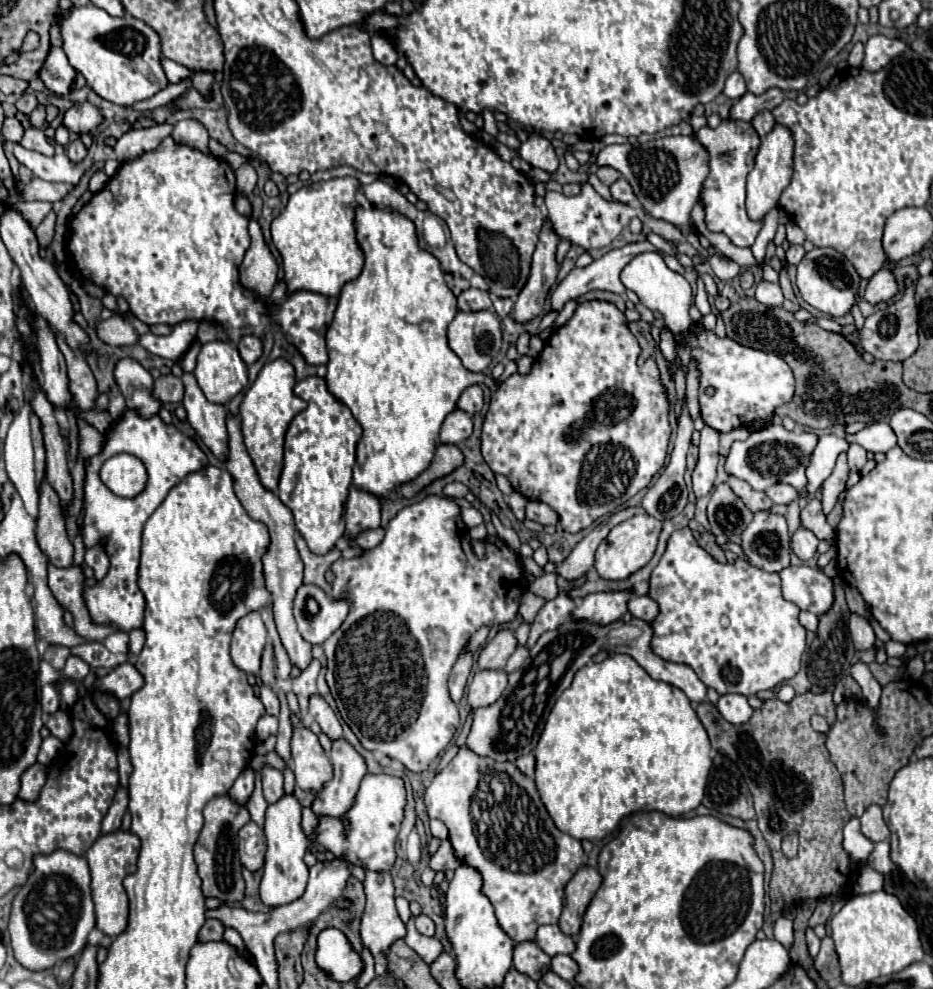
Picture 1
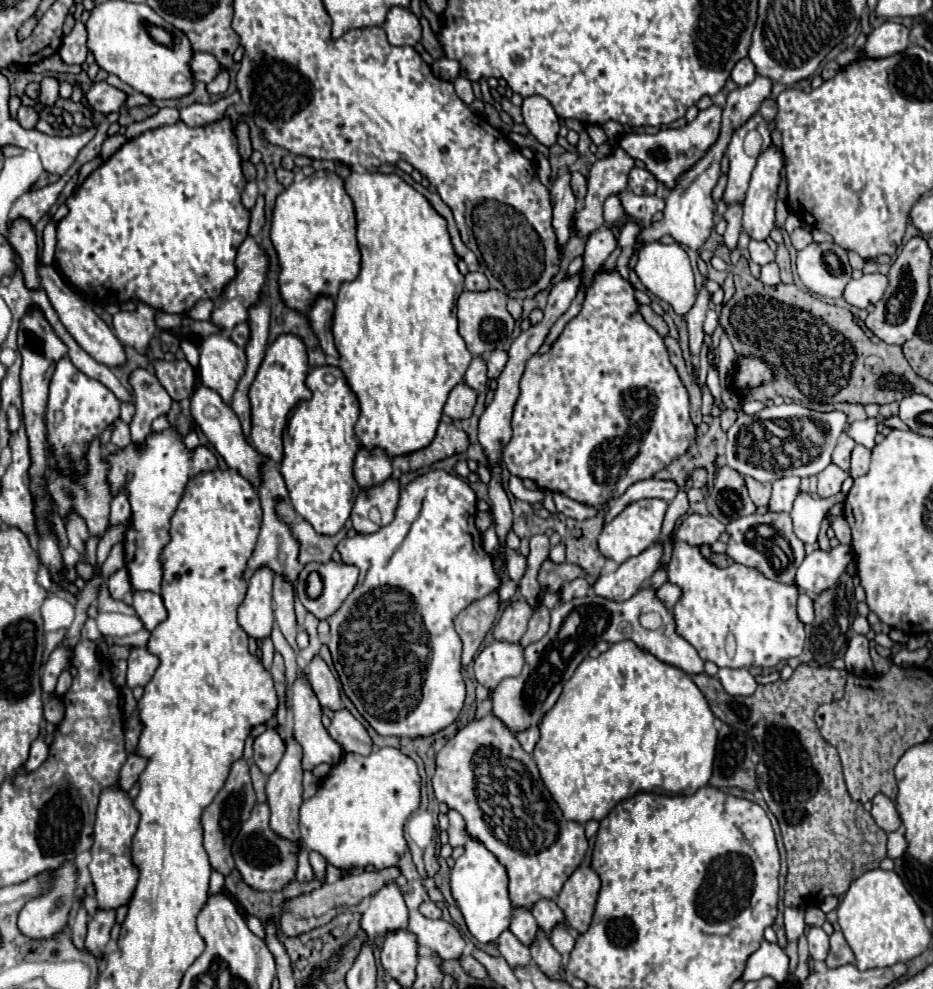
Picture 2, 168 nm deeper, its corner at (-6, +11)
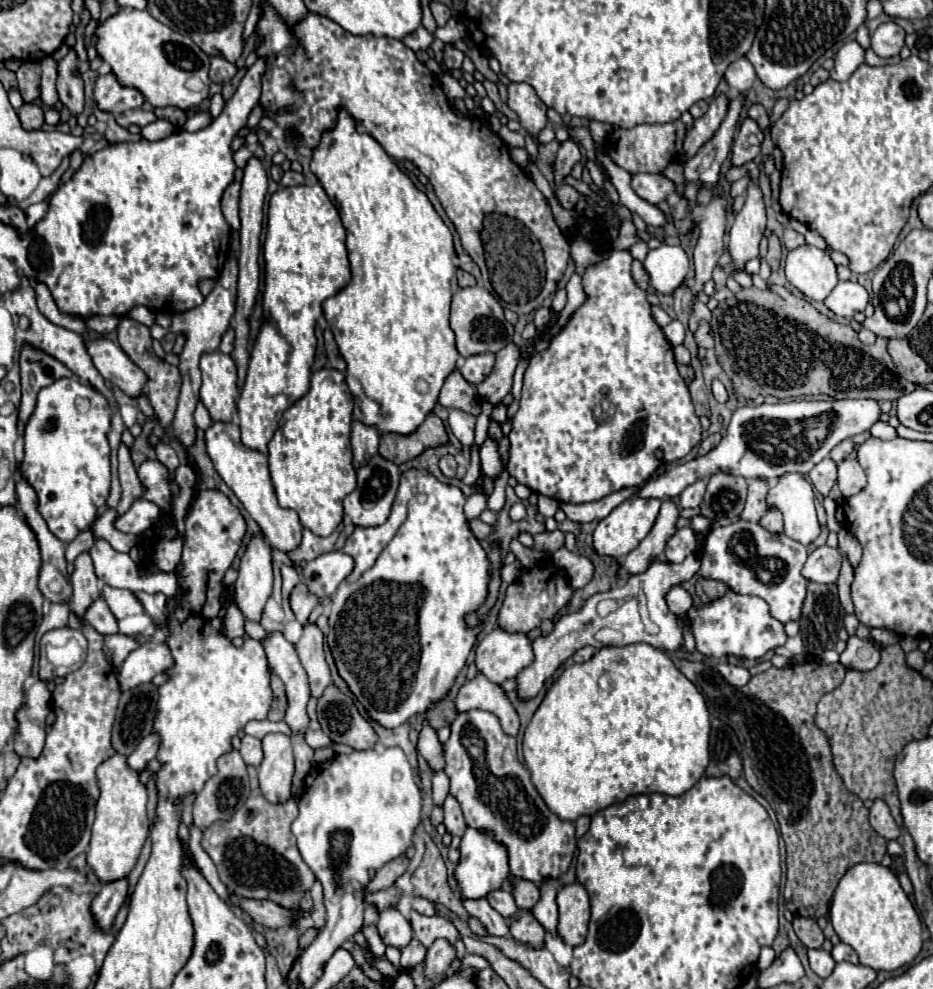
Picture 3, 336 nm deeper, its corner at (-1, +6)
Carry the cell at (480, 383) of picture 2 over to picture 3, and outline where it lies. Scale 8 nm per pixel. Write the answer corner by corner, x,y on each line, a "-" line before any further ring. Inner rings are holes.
479,353
475,357
467,357
465,363
459,367
459,371
471,385
477,385
491,373
493,365
495,365
493,353

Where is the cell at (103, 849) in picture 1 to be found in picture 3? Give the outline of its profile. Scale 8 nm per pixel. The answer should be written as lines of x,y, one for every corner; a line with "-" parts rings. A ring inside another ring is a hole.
115,753
107,761
97,767
97,779
101,787
101,795
95,807
95,823
93,835
87,849
87,865
93,867
99,881
115,881
127,877
137,863
141,847
149,835
149,819
147,819
147,789
139,781
139,773
135,773
127,765
127,757

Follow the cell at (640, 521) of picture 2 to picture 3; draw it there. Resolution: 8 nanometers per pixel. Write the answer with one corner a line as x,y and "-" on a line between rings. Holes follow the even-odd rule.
637,495
623,501
621,505
617,505
605,519
599,521
597,529
593,531
595,551
599,555
609,555
609,557
615,557
615,559
621,559
623,555
631,553
651,531
651,527
657,519
659,507
661,507
659,499
643,499
643,497
637,497

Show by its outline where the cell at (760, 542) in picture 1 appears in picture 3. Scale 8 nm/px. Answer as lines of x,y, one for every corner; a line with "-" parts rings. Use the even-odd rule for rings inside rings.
733,521
723,527
709,531
701,551
701,567
699,577
721,581
733,593
757,595
767,601
771,609
771,617
779,623
797,621
801,617
801,605
805,601
807,579
801,575
801,569
807,561
807,549
789,539
787,535
775,535
765,531
759,523
749,521
-
749,539
755,545
755,551
749,557

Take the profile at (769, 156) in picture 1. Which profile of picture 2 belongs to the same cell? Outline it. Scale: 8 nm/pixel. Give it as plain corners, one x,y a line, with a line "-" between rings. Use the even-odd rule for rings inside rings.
772,144
758,156
758,164
752,170
750,188
744,200
742,228
754,240
766,240
774,228
776,192
784,166
786,160
782,150

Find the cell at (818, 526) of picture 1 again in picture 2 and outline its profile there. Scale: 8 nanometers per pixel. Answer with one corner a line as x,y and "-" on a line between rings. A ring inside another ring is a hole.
830,464
826,470
822,470
818,474
818,496
820,498
828,498
828,496
840,492
840,486
846,480
846,476
848,474
844,470
840,470
838,466

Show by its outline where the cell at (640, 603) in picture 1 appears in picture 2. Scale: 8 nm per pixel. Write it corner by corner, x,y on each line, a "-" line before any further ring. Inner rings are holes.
664,582
664,584
656,590
656,596
658,596
660,602
664,602
664,606
666,606
668,610
672,610
674,604
678,602
678,598
680,598
680,588
678,588
676,584

